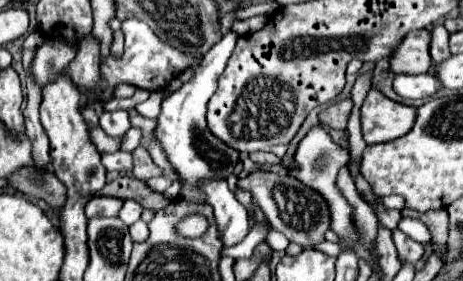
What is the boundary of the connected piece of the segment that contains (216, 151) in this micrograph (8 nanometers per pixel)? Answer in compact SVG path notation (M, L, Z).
M226 33L222 41L204 55L200 67L194 69L192 79L162 101L162 111L156 119L158 125L152 133L152 137L162 145L172 169L180 177L180 199L186 199L194 205L206 203L206 193L200 189L204 183L212 179L228 179L228 175L234 173L234 167L240 161L240 153L236 149L230 149L230 145L218 141L218 137L210 135L210 129L206 125L206 103L216 93L218 77L226 67L236 39L236 33Z

